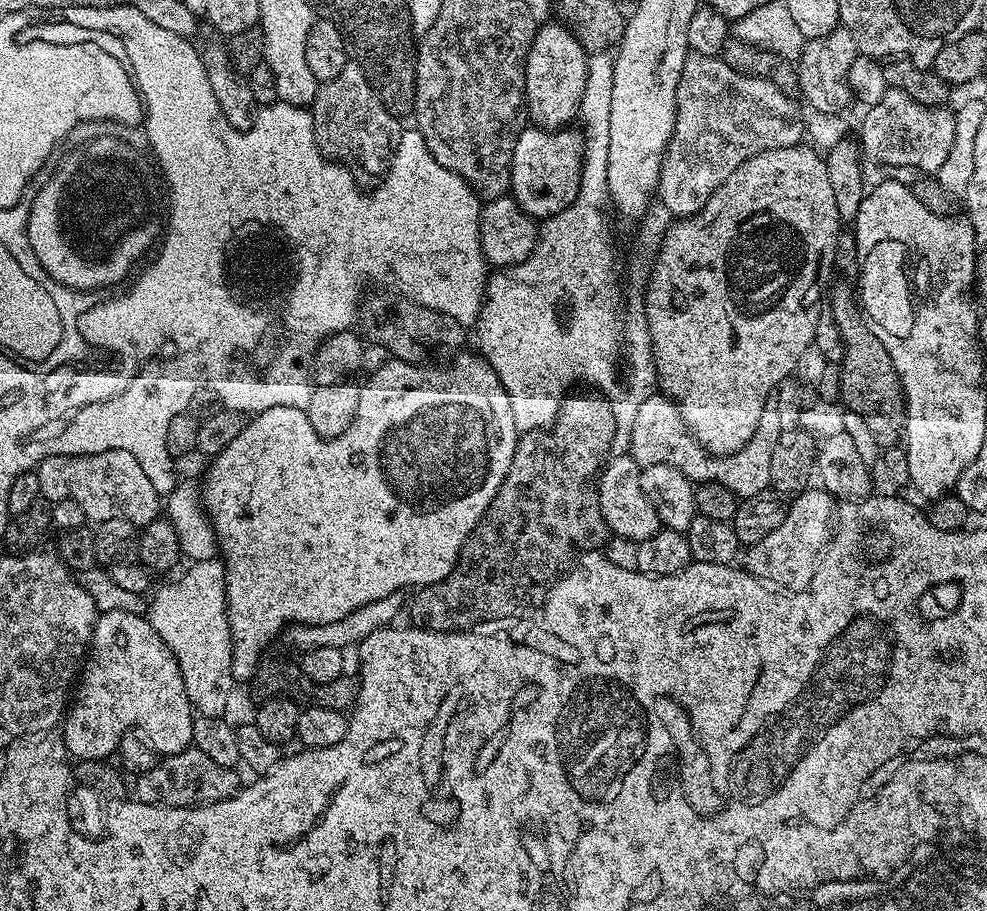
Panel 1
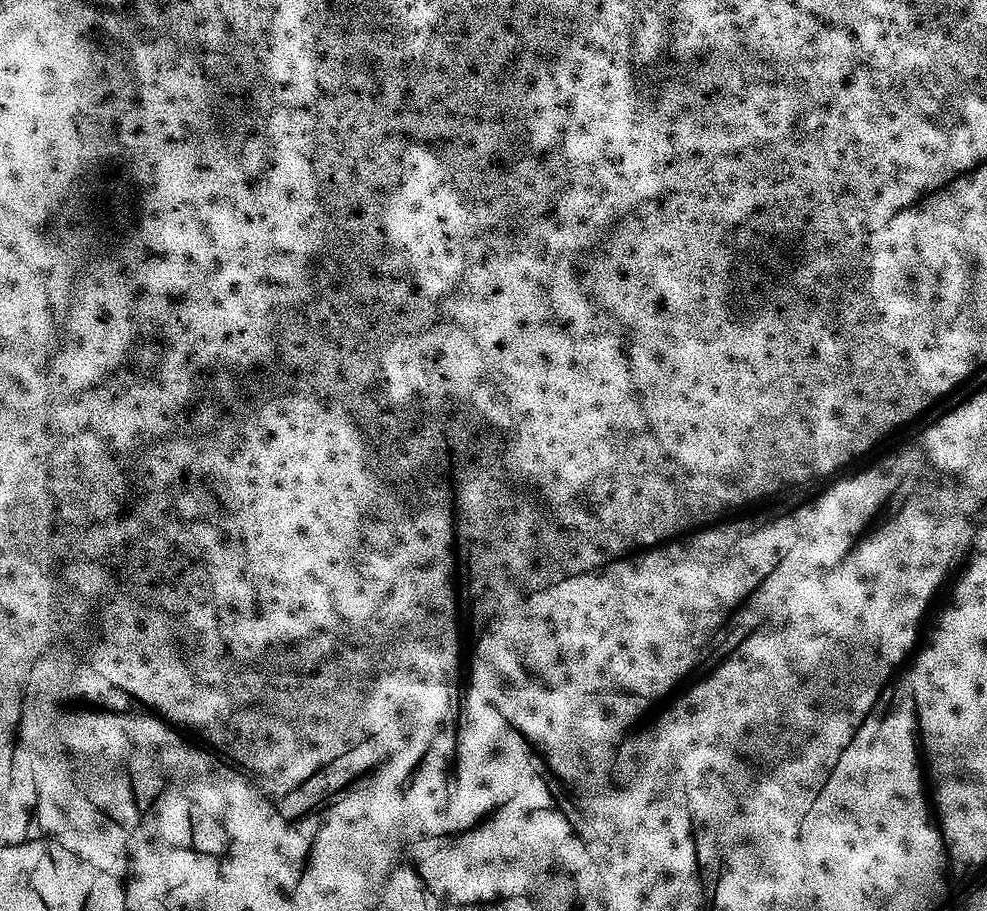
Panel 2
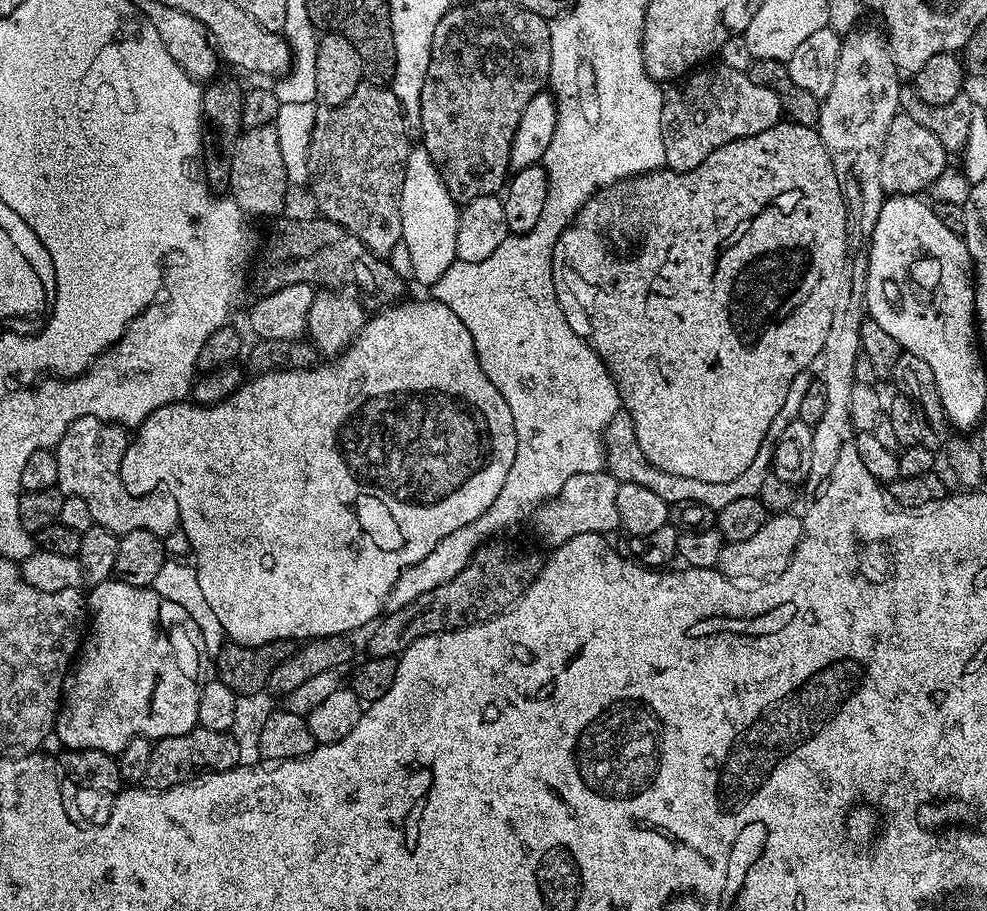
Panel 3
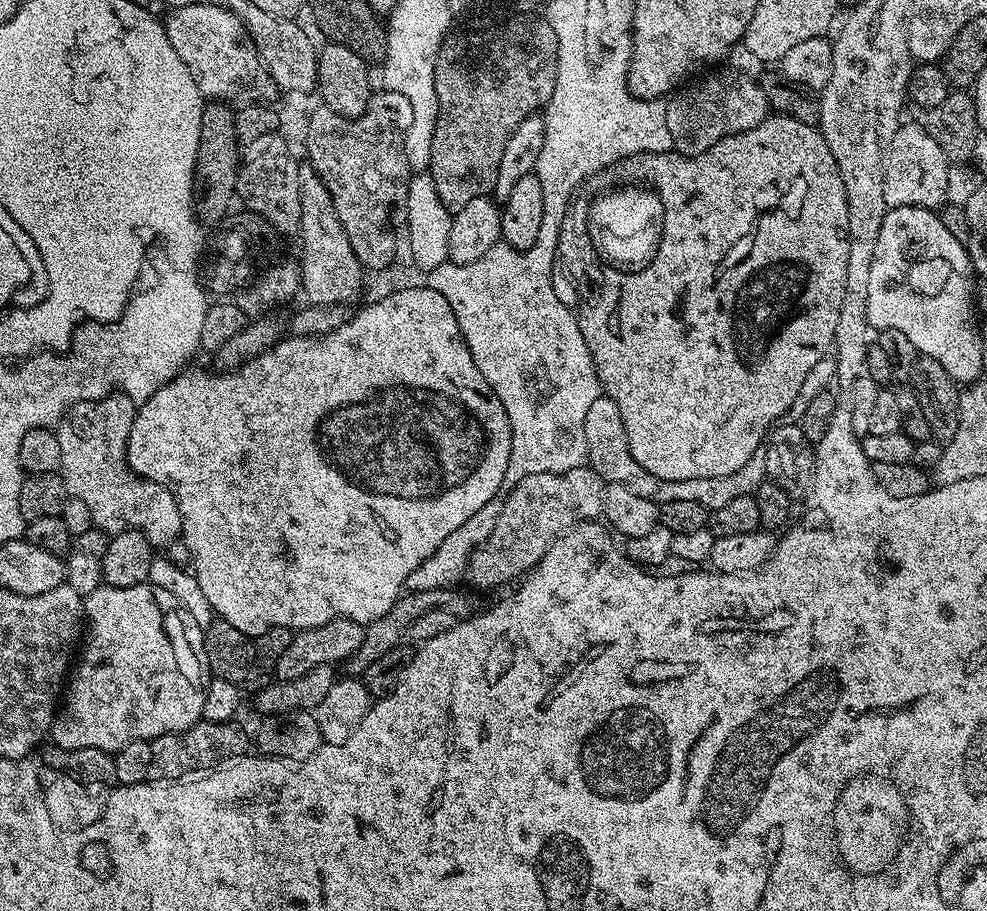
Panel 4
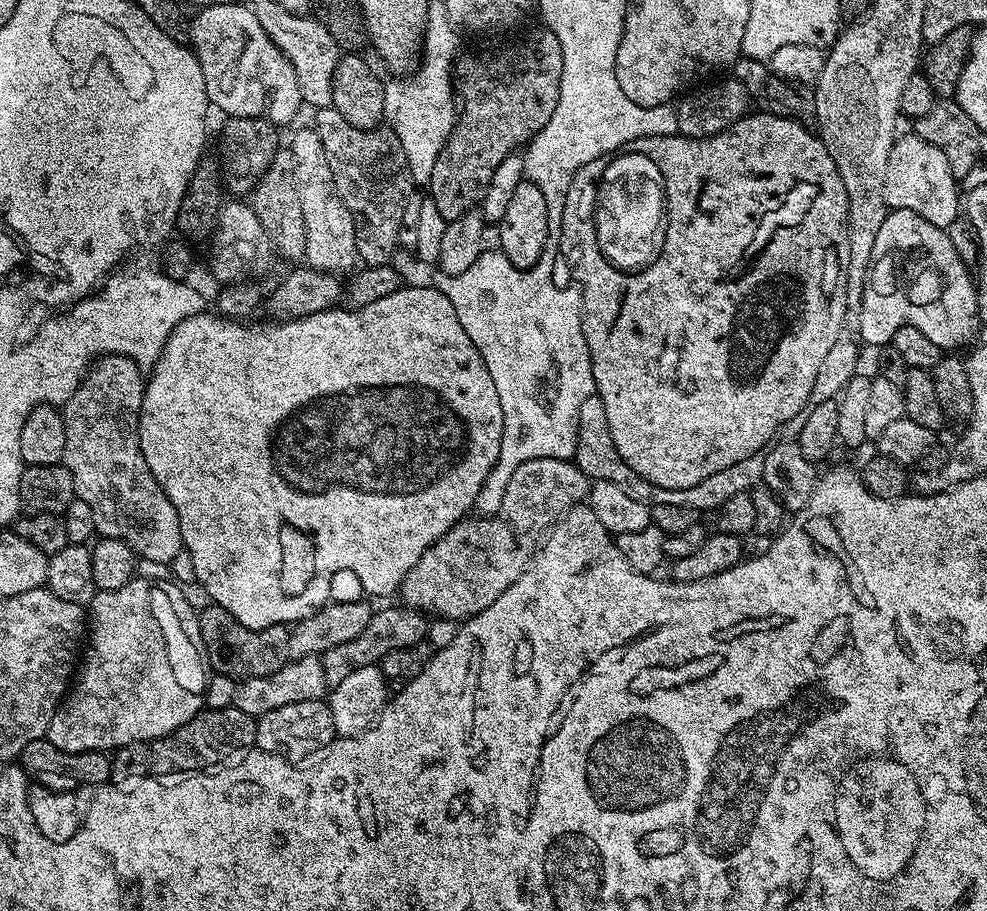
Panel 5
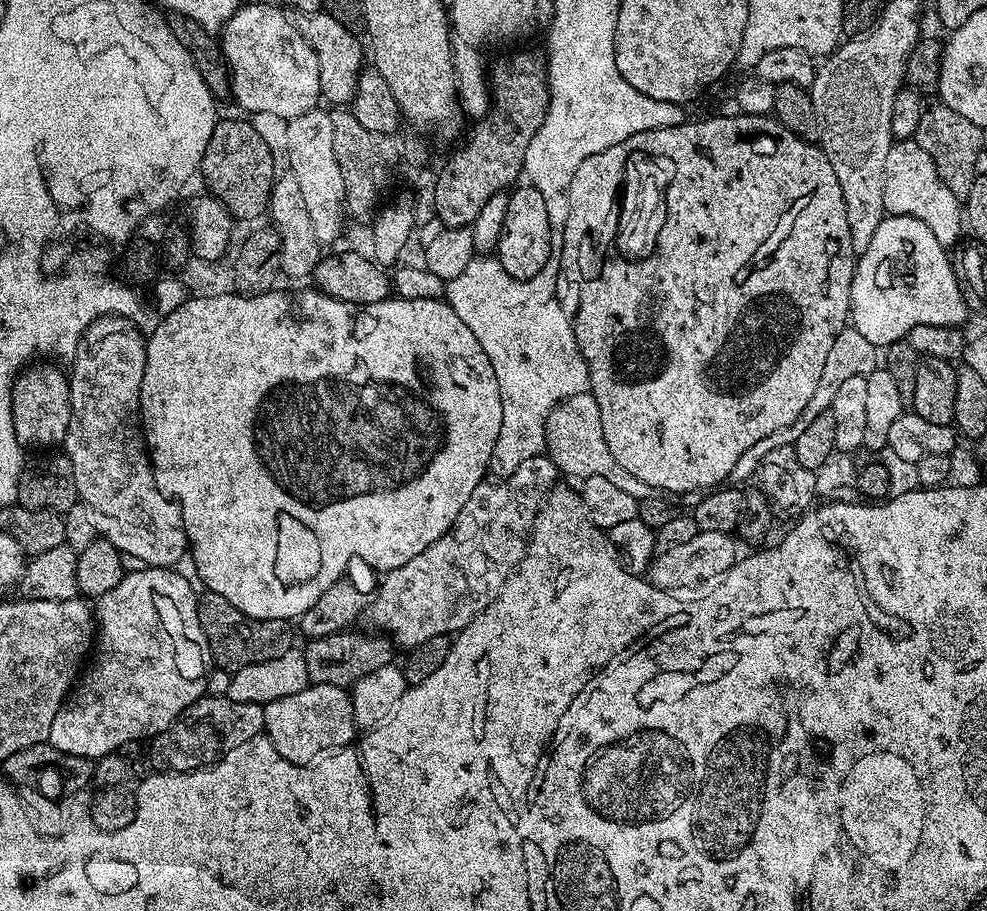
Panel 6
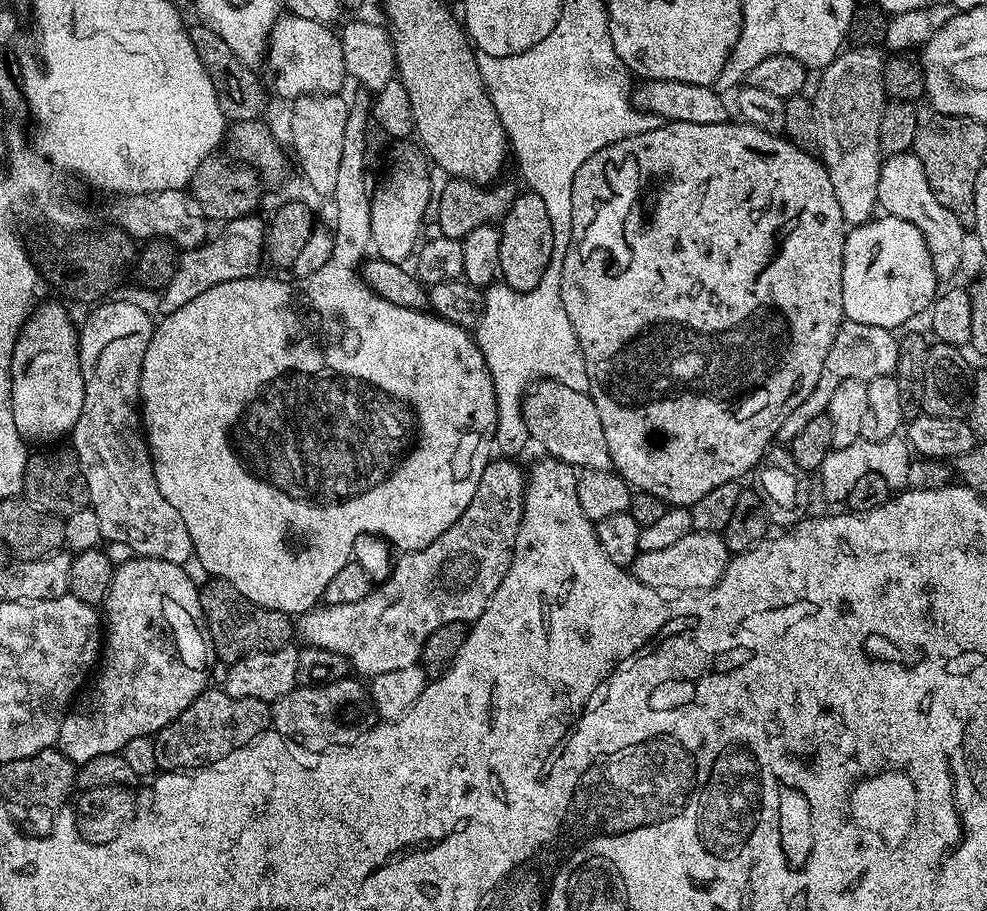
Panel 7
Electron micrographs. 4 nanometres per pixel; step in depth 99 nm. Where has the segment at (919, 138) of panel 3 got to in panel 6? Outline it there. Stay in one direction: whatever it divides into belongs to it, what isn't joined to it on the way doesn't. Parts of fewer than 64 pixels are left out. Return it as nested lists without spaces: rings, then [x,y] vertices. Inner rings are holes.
[[[916,139],[898,140],[893,143],[890,154],[886,154],[886,178],[882,178],[882,202],[885,213],[894,216],[918,218],[918,222],[926,222],[926,227],[934,233],[934,238],[942,242],[942,246],[951,249],[961,243],[960,224],[962,228],[962,200],[938,178],[938,166],[934,166],[934,158],[918,146]]]

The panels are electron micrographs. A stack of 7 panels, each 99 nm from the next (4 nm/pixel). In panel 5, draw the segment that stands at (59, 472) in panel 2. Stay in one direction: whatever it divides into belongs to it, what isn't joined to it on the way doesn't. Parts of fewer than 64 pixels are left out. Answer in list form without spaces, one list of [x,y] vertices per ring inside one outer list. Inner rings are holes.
[[[101,356],[88,369],[74,394],[62,406],[66,446],[63,463],[74,478],[77,497],[90,506],[94,513],[94,526],[101,537],[109,536],[125,540],[137,557],[169,565],[183,549],[178,514],[166,498],[162,486],[150,474],[146,458],[142,458],[140,445],[140,411],[144,397],[145,373],[128,356]]]

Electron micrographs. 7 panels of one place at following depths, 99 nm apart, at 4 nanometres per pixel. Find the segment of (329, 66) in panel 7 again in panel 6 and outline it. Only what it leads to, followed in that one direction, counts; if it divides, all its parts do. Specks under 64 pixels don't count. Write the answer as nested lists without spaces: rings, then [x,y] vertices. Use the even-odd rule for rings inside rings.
[[[262,2],[242,4],[220,31],[221,52],[228,64],[230,94],[245,113],[267,112],[289,121],[298,118],[298,114],[313,111],[317,107],[316,100],[321,99],[318,58],[295,23],[291,19],[286,20],[286,15],[287,11],[279,5],[276,7]]]

